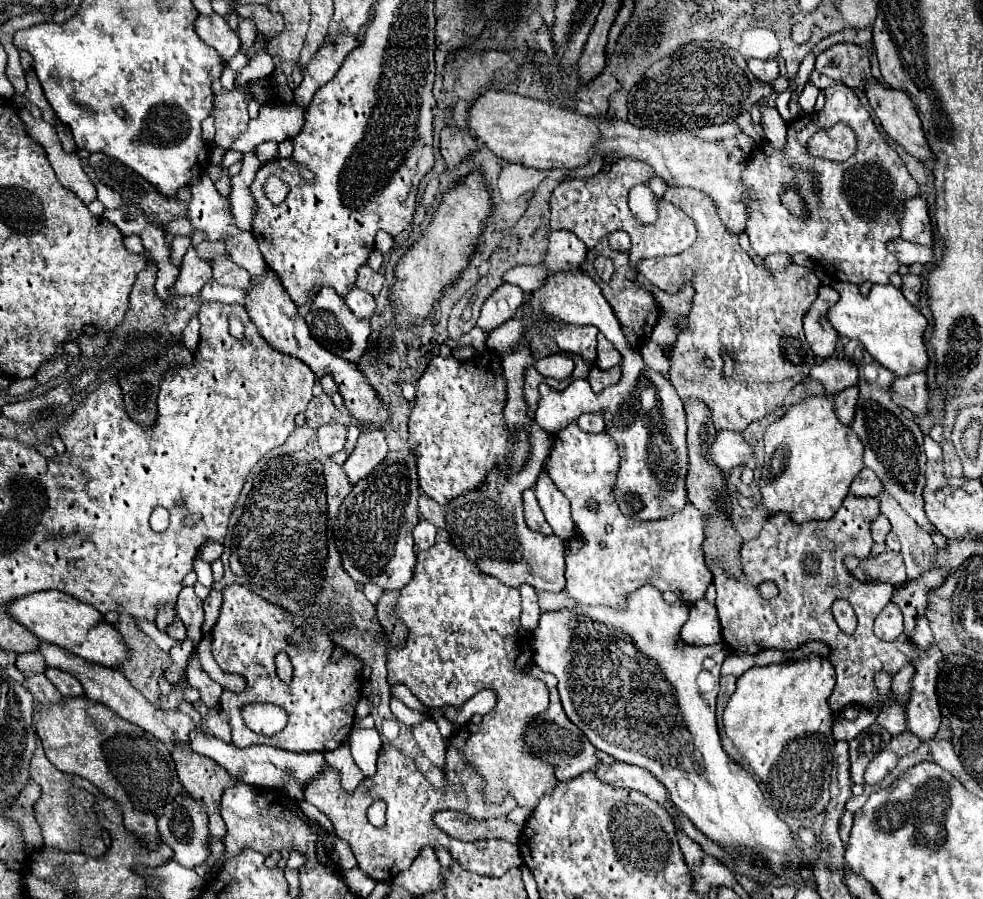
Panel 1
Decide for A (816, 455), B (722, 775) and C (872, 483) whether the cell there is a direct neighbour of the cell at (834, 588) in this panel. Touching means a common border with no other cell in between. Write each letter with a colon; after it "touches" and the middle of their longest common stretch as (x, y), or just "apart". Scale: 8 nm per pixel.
A: touches (808, 521)
B: touches (727, 646)
C: touches (861, 497)

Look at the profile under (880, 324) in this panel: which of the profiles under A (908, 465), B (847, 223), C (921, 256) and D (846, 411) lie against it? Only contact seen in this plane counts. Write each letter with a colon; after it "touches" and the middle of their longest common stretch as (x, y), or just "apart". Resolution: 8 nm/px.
A: touches (889, 369)
B: touches (847, 281)
C: apart
D: apart

